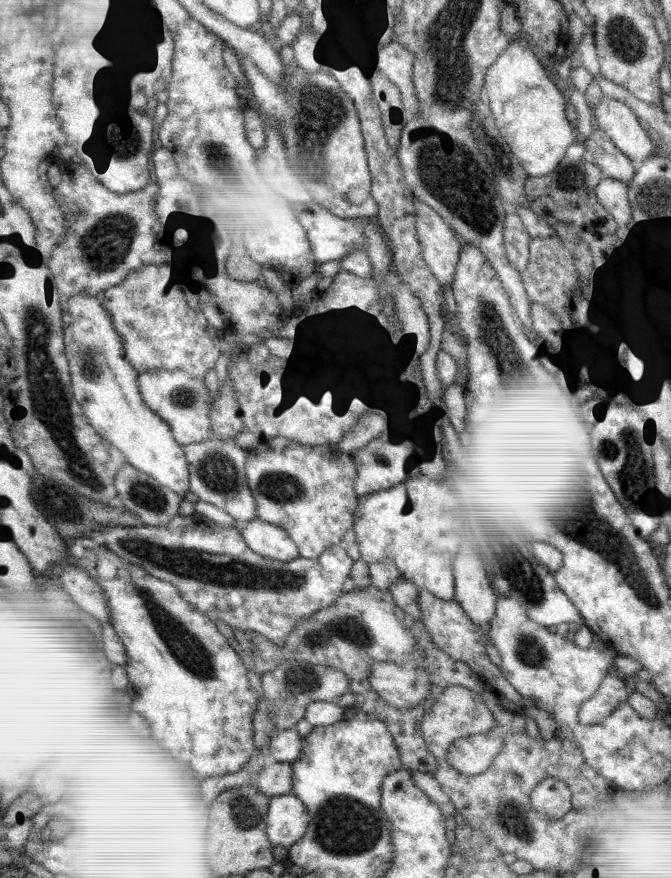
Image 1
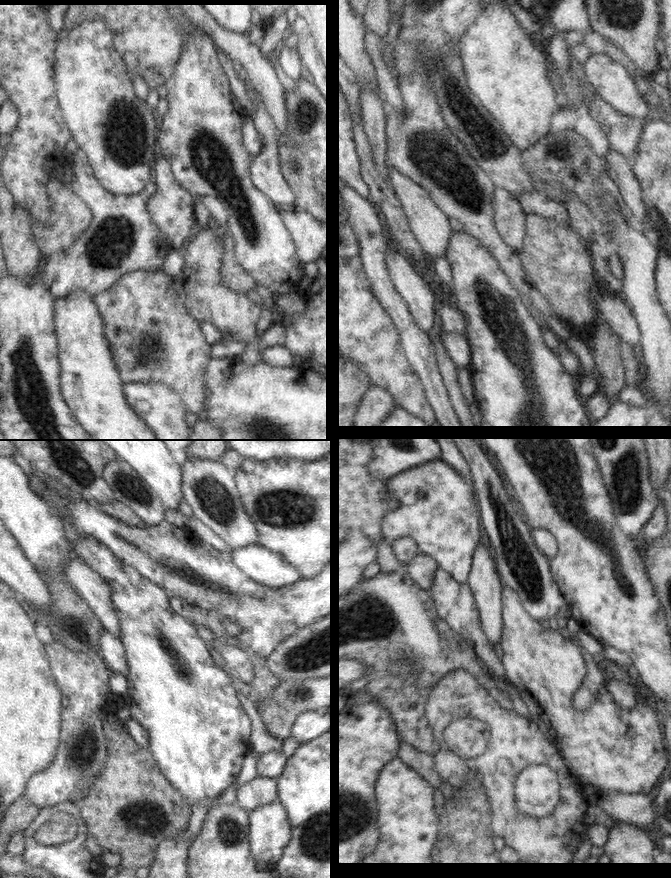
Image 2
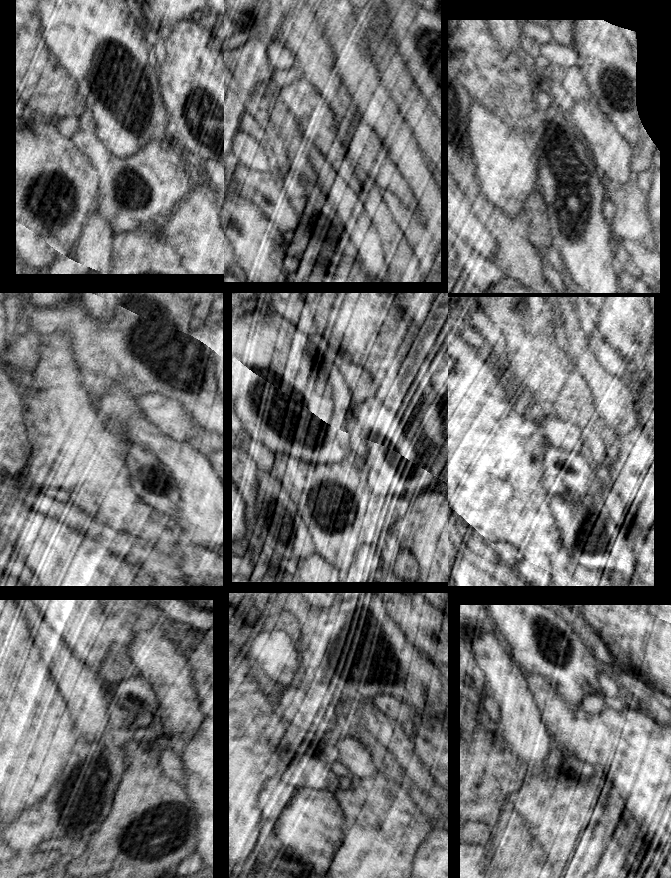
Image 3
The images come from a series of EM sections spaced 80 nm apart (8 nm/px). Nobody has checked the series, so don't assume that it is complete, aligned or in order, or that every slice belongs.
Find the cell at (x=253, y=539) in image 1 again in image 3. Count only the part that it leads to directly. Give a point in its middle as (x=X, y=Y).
(x=315, y=572)

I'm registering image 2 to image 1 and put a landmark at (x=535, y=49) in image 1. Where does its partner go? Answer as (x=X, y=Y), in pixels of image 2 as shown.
(x=517, y=17)

